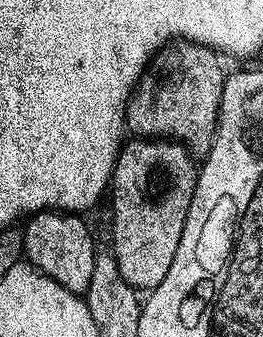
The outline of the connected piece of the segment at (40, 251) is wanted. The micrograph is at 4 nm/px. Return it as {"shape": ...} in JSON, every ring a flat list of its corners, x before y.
{"shape":[[57,210,35,212,25,221,22,233,25,259,48,278,64,286,64,290,79,294,85,294,90,288,96,255,94,236,82,219,81,215]]}

